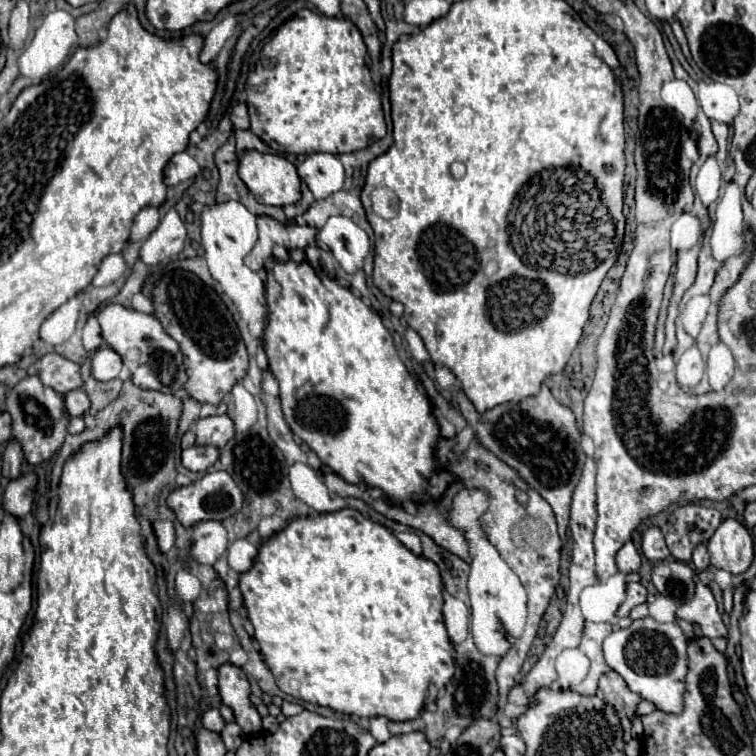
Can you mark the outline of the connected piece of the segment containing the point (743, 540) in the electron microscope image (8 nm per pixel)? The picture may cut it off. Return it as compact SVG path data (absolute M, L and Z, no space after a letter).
M733 518L721 522L721 526L711 536L707 550L711 556L711 566L731 574L743 574L753 562L751 532Z

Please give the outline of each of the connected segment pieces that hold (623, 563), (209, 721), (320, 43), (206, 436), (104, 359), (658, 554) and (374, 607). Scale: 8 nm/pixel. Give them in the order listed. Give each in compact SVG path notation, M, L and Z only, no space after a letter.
M627 542L615 556L615 562L617 562L617 568L623 572L623 574L629 574L629 572L637 572L639 566L641 566L641 556L637 552L637 548L633 546L633 542Z
M211 708L211 710L207 710L207 712L203 714L203 726L209 728L211 732L221 732L221 730L225 728L225 722L223 722L221 714L219 714L215 708Z
M309 8L299 10L291 20L287 20L277 32L275 36L263 46L259 60L255 64L255 70L249 74L247 82L245 82L245 92L247 92L247 106L249 106L249 116L251 116L251 130L253 134L257 134L263 142L267 142L273 148L285 148L285 152L291 154L311 154L311 152L329 152L329 154L343 154L343 152L355 152L355 150L363 150L365 146L371 146L375 140L383 138L386 135L386 124L381 107L381 98L378 88L371 80L371 72L369 72L370 57L367 52L366 45L363 44L361 32L357 30L357 26L353 26L353 22L345 20L345 18L329 18L323 16L319 12L313 12Z
M227 414L209 416L197 420L197 440L195 446L215 446L223 448L225 442L233 438L233 420Z
M99 348L95 352L95 356L91 358L91 370L93 370L93 378L101 380L101 382L109 382L113 378L117 378L121 374L121 358L117 352L109 350L109 348Z
M649 526L643 536L641 536L641 550L643 554L651 560L651 562L659 562L659 560L667 560L671 554L665 546L665 538L659 526Z
M343 508L337 512L327 512L327 514L317 514L317 516L291 518L291 524L287 522L287 526L283 530L275 532L265 542L261 542L261 548L257 552L253 566L239 576L239 588L243 594L247 616L255 628L253 636L259 644L263 660L269 666L269 670L273 672L277 686L293 698L301 698L301 700L307 700L307 702L313 702L319 706L327 706L341 714L357 714L357 716L365 716L365 718L385 716L389 720L413 720L423 710L423 700L426 703L425 707L432 706L431 703L436 701L438 692L450 682L454 675L453 644L447 636L447 630L443 624L443 614L441 614L443 582L439 576L439 568L435 566L435 562L431 562L423 556L421 558L415 556L387 528L365 518L359 510Z

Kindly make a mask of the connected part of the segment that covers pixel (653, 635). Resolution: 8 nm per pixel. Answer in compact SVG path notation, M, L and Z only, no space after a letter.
M651 616L633 620L625 630L613 630L603 642L605 660L611 670L615 670L643 700L649 700L657 710L667 714L681 714L685 676L689 672L687 658L687 636L677 622L659 624Z

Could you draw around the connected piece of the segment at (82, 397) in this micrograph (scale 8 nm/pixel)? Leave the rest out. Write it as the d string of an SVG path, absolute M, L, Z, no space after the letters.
M73 390L65 398L65 408L71 416L83 416L91 406L89 406L89 396L81 390Z

